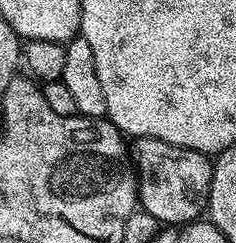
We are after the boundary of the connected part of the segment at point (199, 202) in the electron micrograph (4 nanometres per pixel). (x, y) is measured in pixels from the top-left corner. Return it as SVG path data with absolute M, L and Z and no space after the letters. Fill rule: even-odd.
M154 137L135 140L134 166L138 176L139 206L161 225L187 225L199 220L208 206L212 164L213 160L201 151L175 147Z

